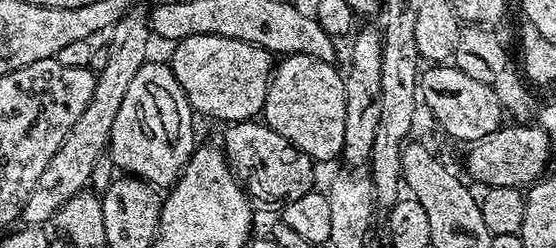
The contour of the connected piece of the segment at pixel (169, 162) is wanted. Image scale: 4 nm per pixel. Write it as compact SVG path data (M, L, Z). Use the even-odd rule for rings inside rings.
M148 62L140 66L136 78L128 82L128 94L124 94L120 114L116 114L116 123L112 125L108 155L110 159L118 156L113 167L127 176L137 176L139 180L150 176L148 183L158 180L155 188L169 189L166 180L175 184L195 150L194 119L196 113L180 82L176 82L169 63Z

